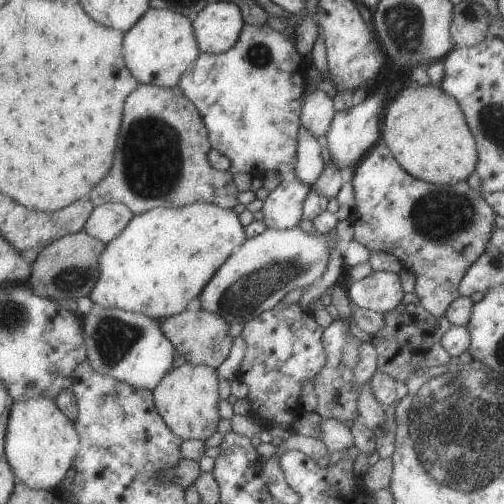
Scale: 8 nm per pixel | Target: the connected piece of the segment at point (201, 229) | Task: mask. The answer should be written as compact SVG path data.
M194 203L180 208L150 209L134 215L128 226L106 244L99 256L99 277L89 297L104 308L116 307L161 321L186 310L188 302L200 296L206 283L227 258L247 239L245 227L234 210L218 205Z

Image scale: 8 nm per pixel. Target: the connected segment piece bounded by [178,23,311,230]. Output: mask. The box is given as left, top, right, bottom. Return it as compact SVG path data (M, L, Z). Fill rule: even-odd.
M267 23L262 26L252 26L245 24L242 27L238 40L235 45L226 52L208 54L200 53L200 56L194 62L192 68L182 75L178 86L182 89L185 97L194 103L194 106L198 109L206 128L209 130L209 139L212 145L212 149L216 149L218 152L225 154L231 160L231 172L250 173L256 175L262 175L263 172L272 171L277 172L281 176L281 182L276 188L269 193L266 201L262 204L262 212L264 214L263 221L267 228L271 229L291 229L292 227L299 226L303 218L303 204L310 194L311 186L304 184L296 175L296 161L297 161L297 138L298 131L301 127L301 106L303 105L303 97L305 94L306 77L302 72L302 65L308 62L298 51L296 40L290 38L286 33L278 32L270 27Z

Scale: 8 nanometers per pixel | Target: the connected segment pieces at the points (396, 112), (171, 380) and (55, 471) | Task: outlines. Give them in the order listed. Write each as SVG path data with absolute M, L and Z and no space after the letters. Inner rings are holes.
M436 85L403 88L386 106L381 138L398 164L412 176L434 184L467 180L475 171L477 146L458 101Z
M187 362L170 369L153 390L153 399L160 416L168 428L183 441L192 439L205 441L217 431L217 424L221 418L218 403L221 399L218 396L219 374L216 372L215 368Z
M34 397L14 402L9 412L5 453L18 481L31 489L53 490L66 477L66 472L80 448L80 439L74 422L58 408L50 397Z

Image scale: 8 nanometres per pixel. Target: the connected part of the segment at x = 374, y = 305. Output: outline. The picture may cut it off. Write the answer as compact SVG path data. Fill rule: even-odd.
M373 271L348 288L349 299L360 309L384 314L396 308L405 295L400 276L389 271Z

